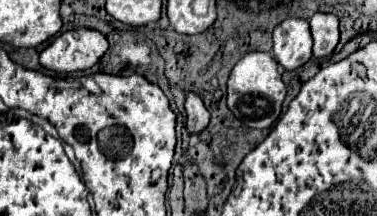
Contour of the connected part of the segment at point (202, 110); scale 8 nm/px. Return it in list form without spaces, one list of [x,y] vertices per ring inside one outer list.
[[[188,90],[186,92],[186,102],[184,102],[184,108],[186,108],[186,126],[188,126],[188,132],[202,132],[206,126],[208,126],[208,120],[210,120],[210,112],[208,108],[204,106],[202,98]]]

